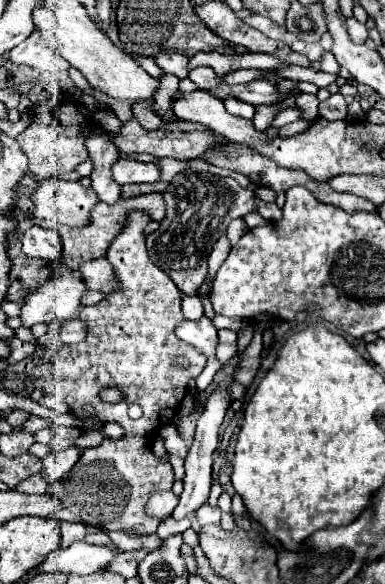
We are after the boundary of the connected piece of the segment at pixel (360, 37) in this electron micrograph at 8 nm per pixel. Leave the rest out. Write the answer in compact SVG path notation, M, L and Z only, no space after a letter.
M352 16L352 18L348 18L348 20L346 20L346 24L348 24L350 38L352 38L356 44L364 44L364 42L366 42L366 38L368 38L368 28L366 28L362 22L358 22L354 16Z

